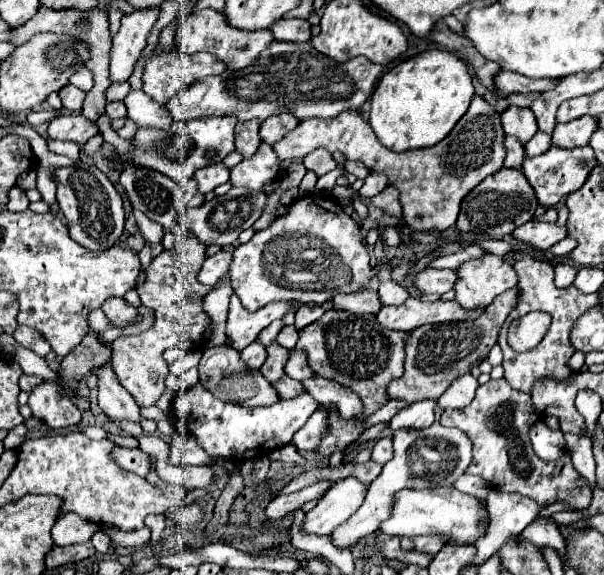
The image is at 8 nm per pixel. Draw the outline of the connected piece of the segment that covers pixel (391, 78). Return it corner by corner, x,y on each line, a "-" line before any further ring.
430,49
394,65
382,75
370,97
370,125
378,141
390,151
402,153
440,143
468,111
474,87
468,67
448,51

